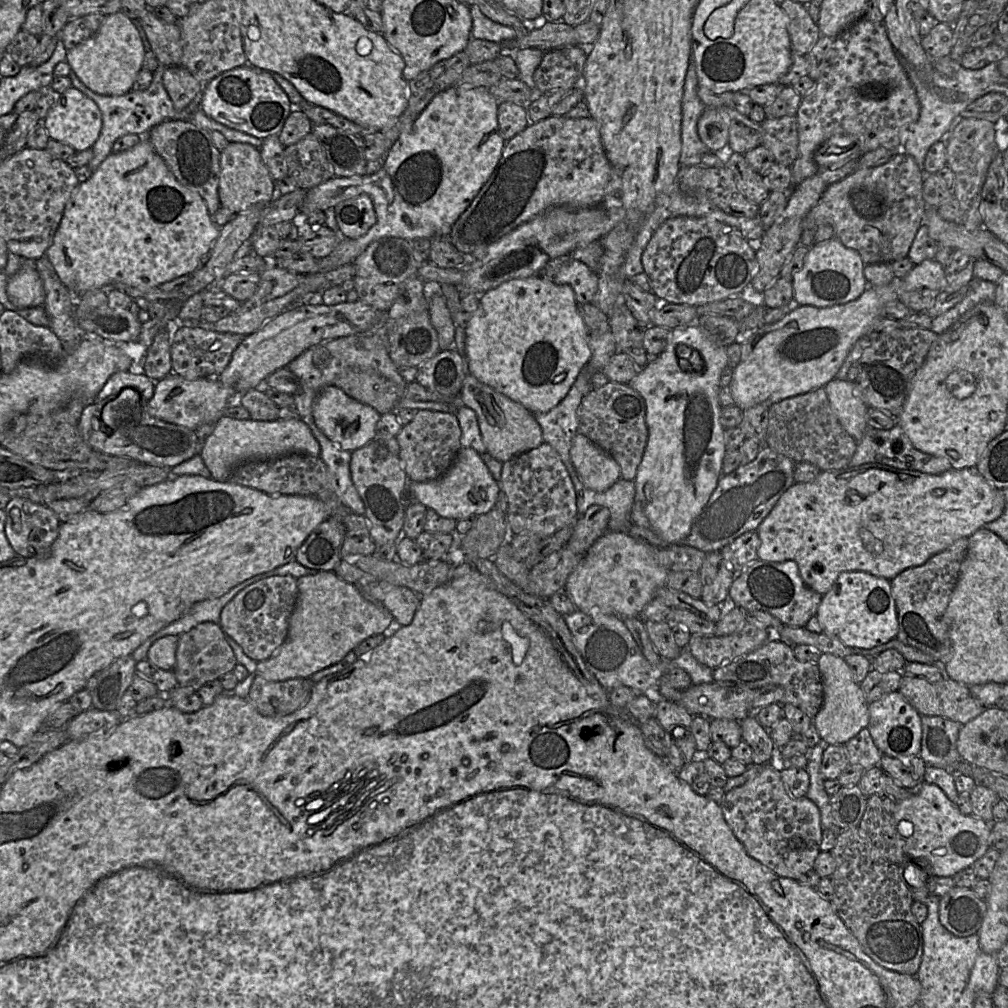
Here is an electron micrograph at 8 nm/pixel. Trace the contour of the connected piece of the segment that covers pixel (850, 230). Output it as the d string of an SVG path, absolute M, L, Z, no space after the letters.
M903 150L885 164L862 168L858 167L842 180L832 183L824 190L818 203L809 211L803 221L804 229L816 229L820 225L833 227L834 237L847 248L856 250L866 264L891 263L908 256L919 227L924 224L927 204L923 198L925 173L916 160Z

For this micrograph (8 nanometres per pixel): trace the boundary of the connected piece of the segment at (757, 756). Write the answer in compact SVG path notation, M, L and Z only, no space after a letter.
M752 713L740 720L741 737L752 749L753 764L768 764L775 745L768 729L763 727Z

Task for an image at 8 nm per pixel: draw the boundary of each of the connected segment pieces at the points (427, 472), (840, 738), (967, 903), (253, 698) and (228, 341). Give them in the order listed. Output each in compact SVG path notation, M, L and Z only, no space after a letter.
M418 410L415 417L396 435L399 444L398 458L408 482L428 482L441 477L451 467L460 444L461 429L455 413Z
M821 653L819 656L819 659L817 661L818 668L821 673L822 677L822 684L823 684L823 703L815 717L812 719L813 725L815 726L820 738L822 741L829 745L845 745L847 741L849 741L851 738L853 738L855 735L857 735L862 729L866 728L869 723L869 703L865 700L864 694L860 688L860 684L857 683L854 679L854 676L849 668L849 666L846 664L845 659L841 658L839 656L836 656L834 654L830 653Z
M954 886L939 900L939 920L953 935L968 937L979 931L986 909L986 902L979 899L973 889Z
M256 675L246 699L262 716L288 716L307 703L310 681L309 678L269 681Z
M177 326L171 345L172 372L187 380L217 378L231 361L233 352L246 336L209 331L203 328Z

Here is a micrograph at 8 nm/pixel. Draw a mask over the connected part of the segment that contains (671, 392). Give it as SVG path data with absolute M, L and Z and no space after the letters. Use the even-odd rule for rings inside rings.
M679 326L672 330L668 335L667 344L664 350L657 357L649 357L647 365L639 369L636 376L628 383L630 387L635 389L645 400L646 404L646 425L648 428L648 441L642 457L642 461L638 466L635 483L636 499L641 503L643 511L650 522L650 529L664 542L668 544L682 544L690 533L691 527L695 519L699 516L711 494L717 486L719 479L722 476L722 462L726 452L726 444L724 437L724 427L720 422L720 415L722 406L719 402L720 391L720 376L722 371L727 367L728 356L726 347L717 345L711 341L707 335L698 326ZM678 345L685 345L697 351L704 361L704 368L702 371L684 371L679 366L679 358L676 355L676 348Z

